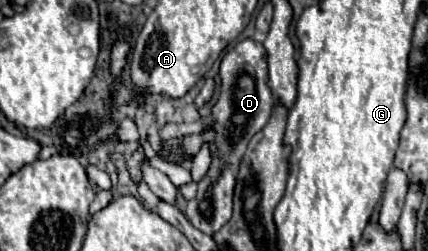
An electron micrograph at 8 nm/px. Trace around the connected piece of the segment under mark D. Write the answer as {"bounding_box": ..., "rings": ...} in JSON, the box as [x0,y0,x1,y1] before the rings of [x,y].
{"bounding_box":[186,38,272,234],"rings":[[[252,38],[242,40],[236,48],[232,48],[222,64],[220,64],[220,76],[222,76],[222,88],[218,104],[212,108],[214,118],[214,130],[216,130],[216,146],[218,156],[212,160],[212,166],[198,182],[198,194],[194,200],[186,206],[186,218],[192,222],[194,228],[198,228],[204,234],[218,232],[232,216],[232,192],[234,192],[234,178],[238,172],[238,162],[242,160],[242,154],[246,152],[246,144],[250,138],[266,126],[272,114],[272,92],[266,84],[266,60],[264,60],[264,46],[256,44]]]}

